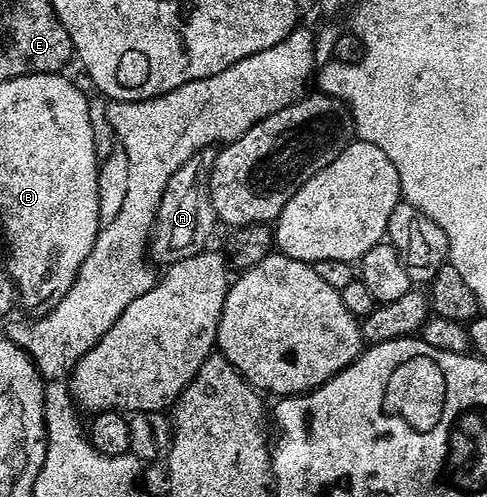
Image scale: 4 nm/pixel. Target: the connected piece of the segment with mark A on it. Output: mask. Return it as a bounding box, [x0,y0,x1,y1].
[148,154,216,266]

